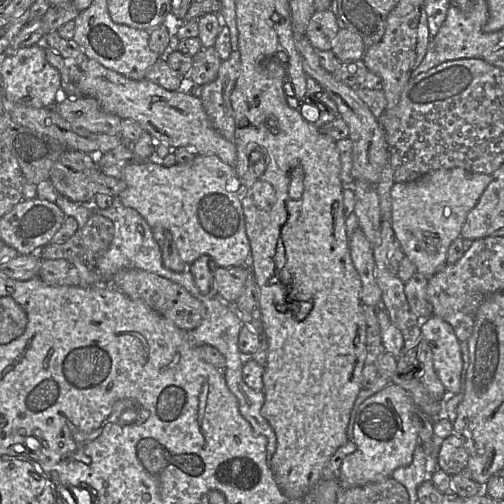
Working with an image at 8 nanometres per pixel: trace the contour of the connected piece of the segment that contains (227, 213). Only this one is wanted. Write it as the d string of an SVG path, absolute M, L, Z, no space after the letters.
M196 155L187 164L176 163L166 167L150 160L125 164L121 177L126 188L118 196L121 202L135 209L151 228L162 228L169 232L179 256L187 265L202 255L207 255L219 267L247 266L251 269L251 246L245 229L245 218L241 206L241 183L235 168L216 155Z

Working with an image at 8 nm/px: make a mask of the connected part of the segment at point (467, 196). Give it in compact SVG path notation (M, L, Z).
M464 168L433 170L411 182L395 182L391 188L391 226L404 254L416 265L417 271L429 278L447 263L450 244L460 236L468 213L478 203L492 181L492 175L473 173Z

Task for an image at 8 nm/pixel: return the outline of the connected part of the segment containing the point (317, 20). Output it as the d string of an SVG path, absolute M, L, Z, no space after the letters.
M331 9L315 11L312 15L306 36L314 47L319 50L331 50L339 27Z

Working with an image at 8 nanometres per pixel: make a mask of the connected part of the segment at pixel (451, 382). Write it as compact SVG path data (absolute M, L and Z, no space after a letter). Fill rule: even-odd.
M437 316L423 320L422 338L432 351L435 372L447 395L456 395L461 391L463 359L453 327Z

